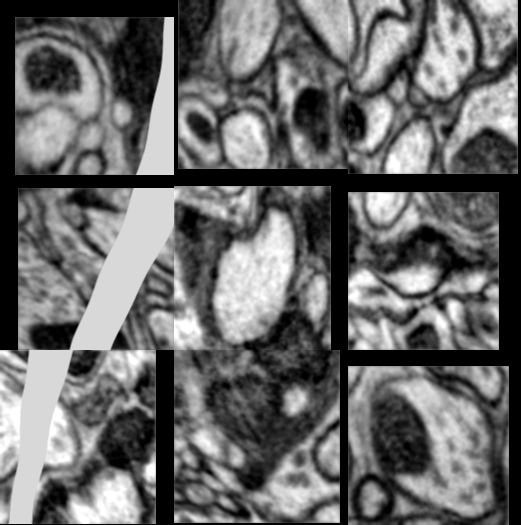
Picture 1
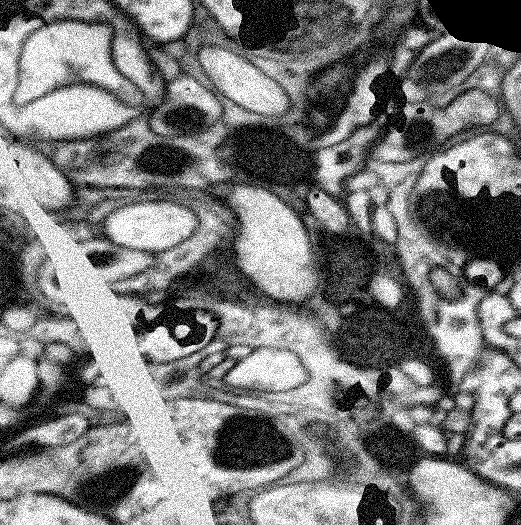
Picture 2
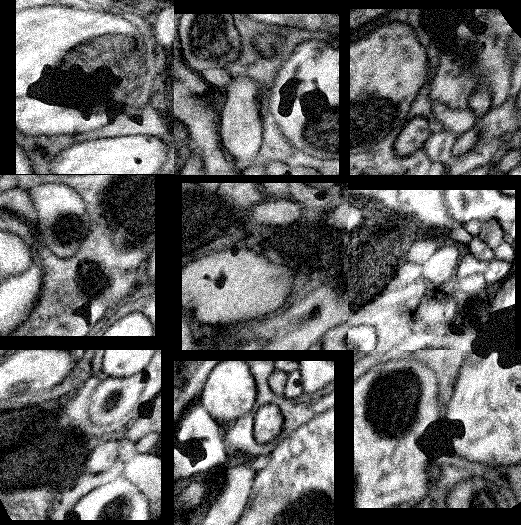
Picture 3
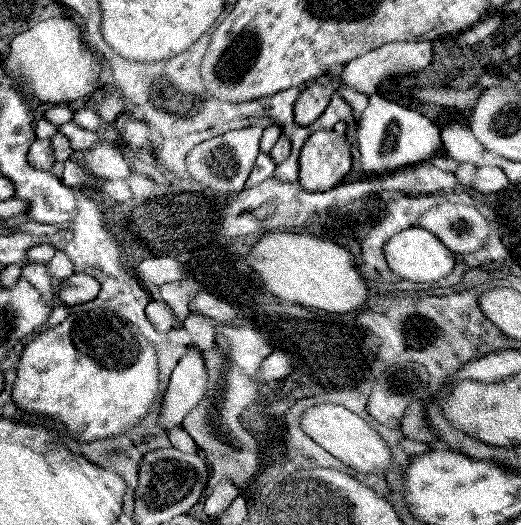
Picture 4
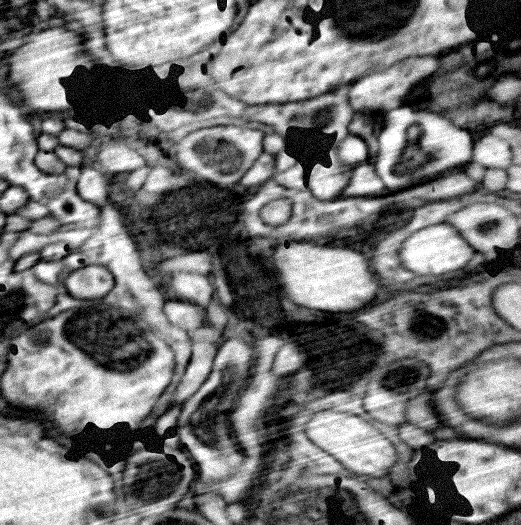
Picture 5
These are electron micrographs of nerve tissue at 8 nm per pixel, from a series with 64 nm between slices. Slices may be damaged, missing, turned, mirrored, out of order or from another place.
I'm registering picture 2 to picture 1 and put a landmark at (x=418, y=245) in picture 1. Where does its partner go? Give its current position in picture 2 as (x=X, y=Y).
(x=330, y=92)

